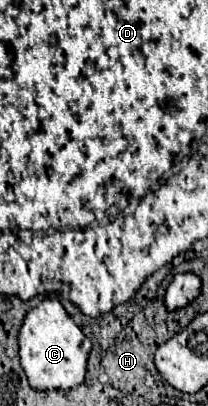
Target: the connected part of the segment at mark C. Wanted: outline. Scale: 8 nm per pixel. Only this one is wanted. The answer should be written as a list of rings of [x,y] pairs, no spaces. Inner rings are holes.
[[[45,298],[35,306],[21,326],[19,354],[21,366],[29,378],[29,384],[37,390],[71,390],[85,380],[87,358],[91,352],[91,340],[67,314],[57,298]]]

